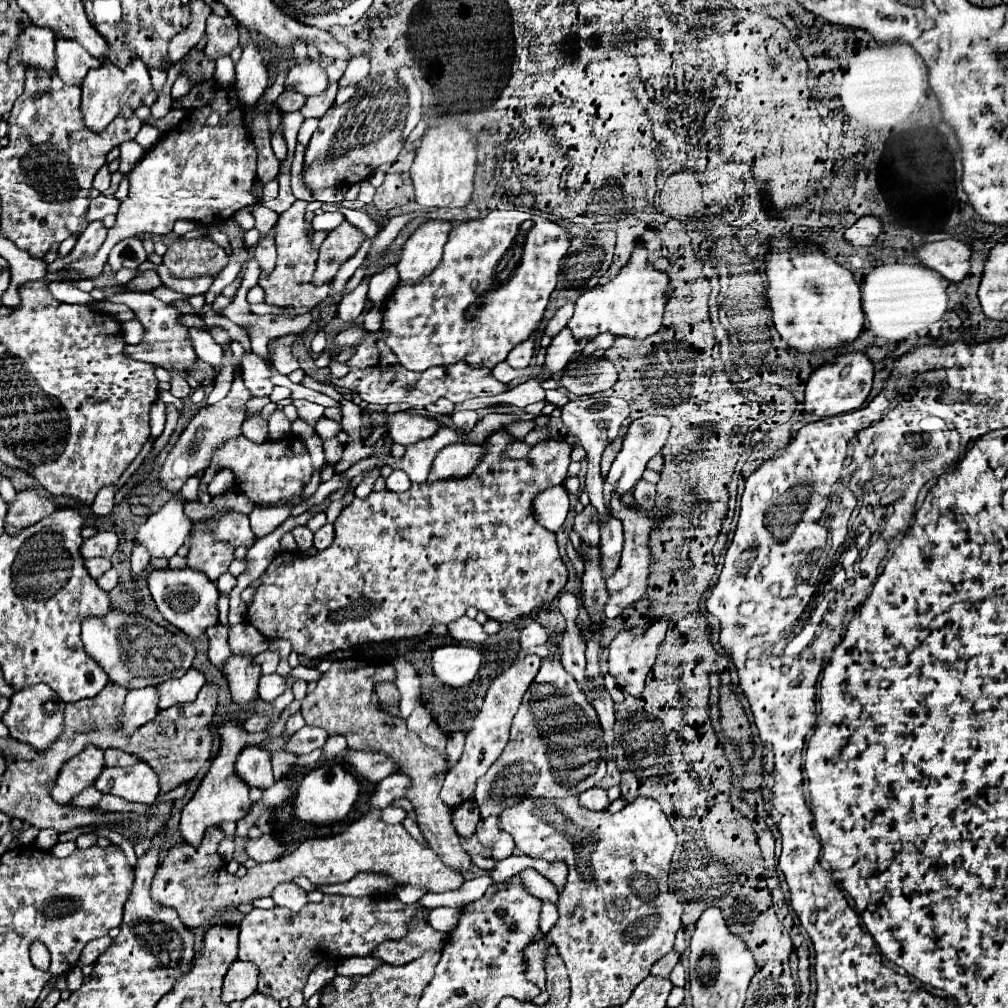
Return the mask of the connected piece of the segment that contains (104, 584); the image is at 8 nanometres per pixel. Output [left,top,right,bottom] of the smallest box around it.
[95,570,119,592]

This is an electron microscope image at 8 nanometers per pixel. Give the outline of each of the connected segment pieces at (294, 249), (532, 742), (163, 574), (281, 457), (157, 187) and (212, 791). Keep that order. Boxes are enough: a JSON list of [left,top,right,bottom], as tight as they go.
[[259,200,329,314],[475,664,607,818],[147,568,219,638],[211,434,315,506],[61,86,261,280],[181,700,301,846]]

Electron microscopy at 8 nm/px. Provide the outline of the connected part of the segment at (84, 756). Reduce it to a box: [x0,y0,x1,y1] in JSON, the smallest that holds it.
[51,744,105,804]

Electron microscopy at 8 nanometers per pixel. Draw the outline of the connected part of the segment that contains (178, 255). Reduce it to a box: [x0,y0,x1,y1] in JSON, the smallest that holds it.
[163,238,229,278]

